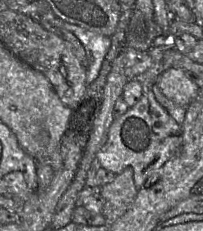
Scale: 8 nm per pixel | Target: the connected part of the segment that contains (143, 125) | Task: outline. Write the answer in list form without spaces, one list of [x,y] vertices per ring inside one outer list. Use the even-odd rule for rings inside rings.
[[[152,47],[149,54],[152,58],[151,66],[137,76],[138,81],[142,83],[142,95],[139,101],[122,116],[113,120],[109,128],[108,139],[96,155],[96,162],[116,175],[126,167],[132,167],[134,182],[138,190],[144,186],[153,172],[159,170],[167,160],[175,155],[182,142],[181,125],[158,103],[152,91],[156,77],[165,71],[163,47]]]

